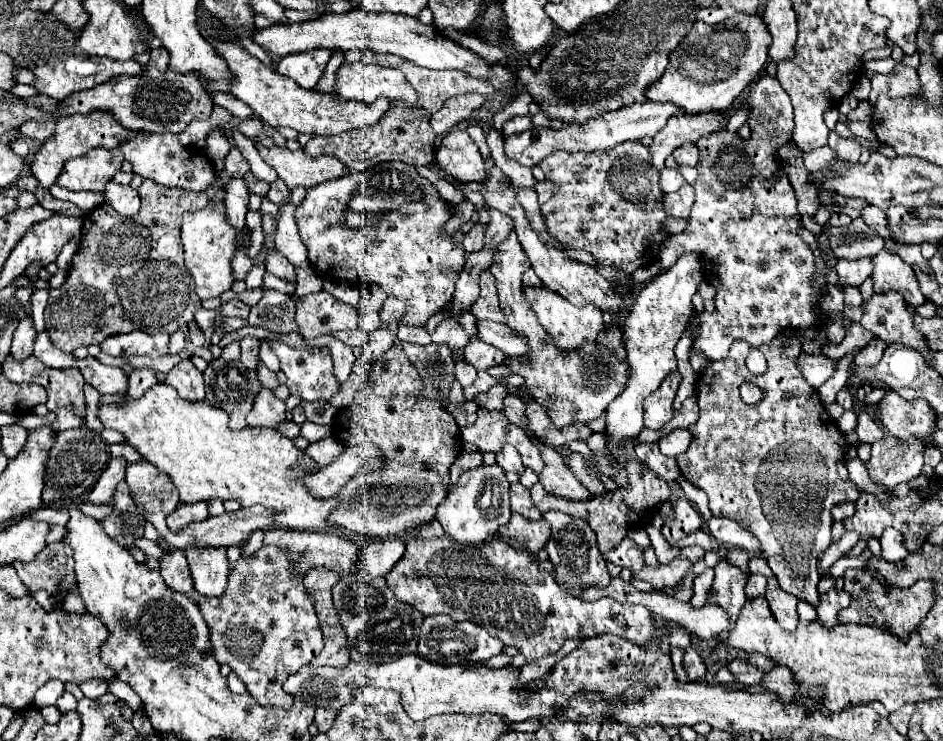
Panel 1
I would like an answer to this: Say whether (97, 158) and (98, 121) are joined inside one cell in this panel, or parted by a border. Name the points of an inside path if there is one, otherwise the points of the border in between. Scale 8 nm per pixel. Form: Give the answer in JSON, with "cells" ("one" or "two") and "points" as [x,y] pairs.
{"cells":"two","points":[[56,183],[67,160],[85,155],[93,148],[115,149],[118,147]]}

